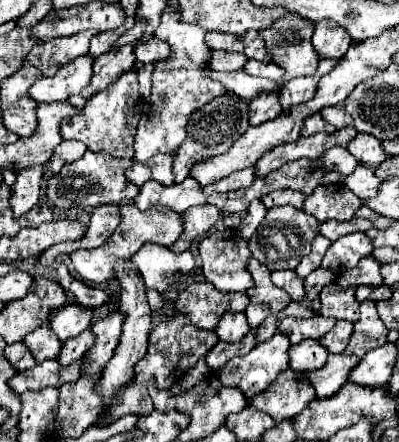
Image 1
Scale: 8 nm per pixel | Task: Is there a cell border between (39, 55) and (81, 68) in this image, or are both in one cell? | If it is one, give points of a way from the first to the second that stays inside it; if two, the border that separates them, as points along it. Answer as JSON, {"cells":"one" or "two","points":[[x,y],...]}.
{"cells":"two","points":[[42,77],[55,76],[55,74],[57,74],[57,72],[63,66],[66,66],[68,63],[74,62],[77,58],[87,55],[88,53]]}

